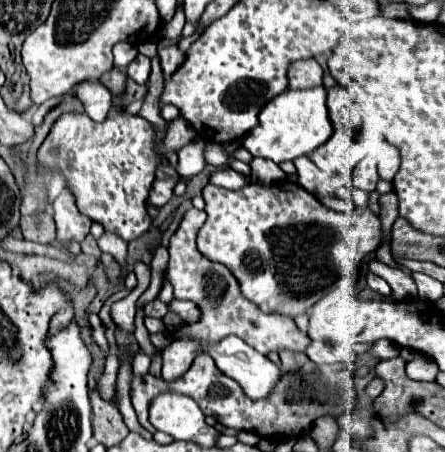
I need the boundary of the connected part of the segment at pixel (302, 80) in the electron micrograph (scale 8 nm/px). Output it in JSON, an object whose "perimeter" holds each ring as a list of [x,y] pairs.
{"perimeter":[[[315,59],[297,61],[291,65],[289,73],[289,89],[313,89],[323,85],[323,69]]]}

